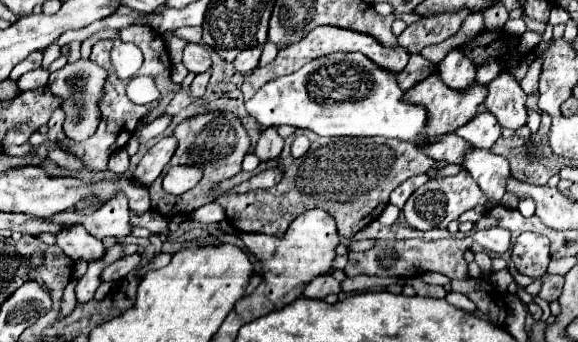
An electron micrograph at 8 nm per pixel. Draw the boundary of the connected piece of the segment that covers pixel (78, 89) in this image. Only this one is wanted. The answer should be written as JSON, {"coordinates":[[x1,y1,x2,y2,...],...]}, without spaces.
{"coordinates":[[79,58,75,64,67,64,65,68,57,70,49,76,49,90,57,98,61,98,61,108,65,112,65,124,73,128,73,130,63,130,67,138,79,142,79,140,85,140,95,134,97,122,101,118,97,104,101,100,101,90,105,90,107,76,109,76,109,72,89,58,87,60]]}

